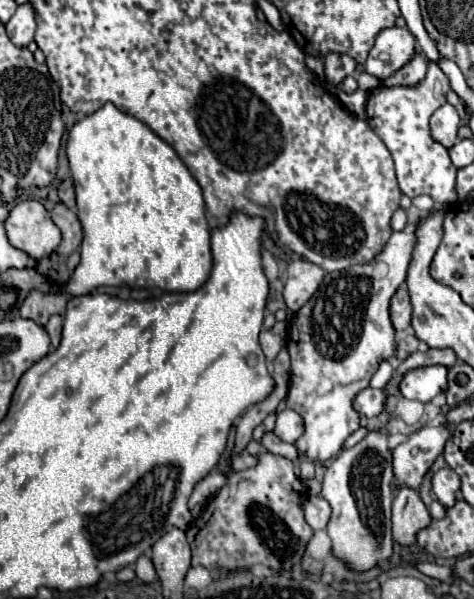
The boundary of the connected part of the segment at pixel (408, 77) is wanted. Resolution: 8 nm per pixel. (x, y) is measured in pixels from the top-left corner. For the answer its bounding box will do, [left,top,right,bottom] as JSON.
[384,53,426,85]

